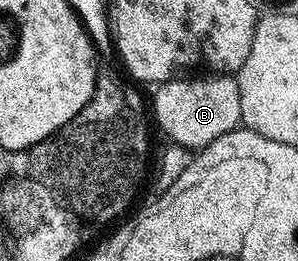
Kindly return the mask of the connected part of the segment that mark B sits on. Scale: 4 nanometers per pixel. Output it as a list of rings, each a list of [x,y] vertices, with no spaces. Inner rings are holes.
[[[205,74],[199,80],[175,78],[157,85],[152,104],[152,120],[167,136],[170,144],[201,150],[216,138],[234,131],[242,124],[240,90],[237,79],[230,74]]]

